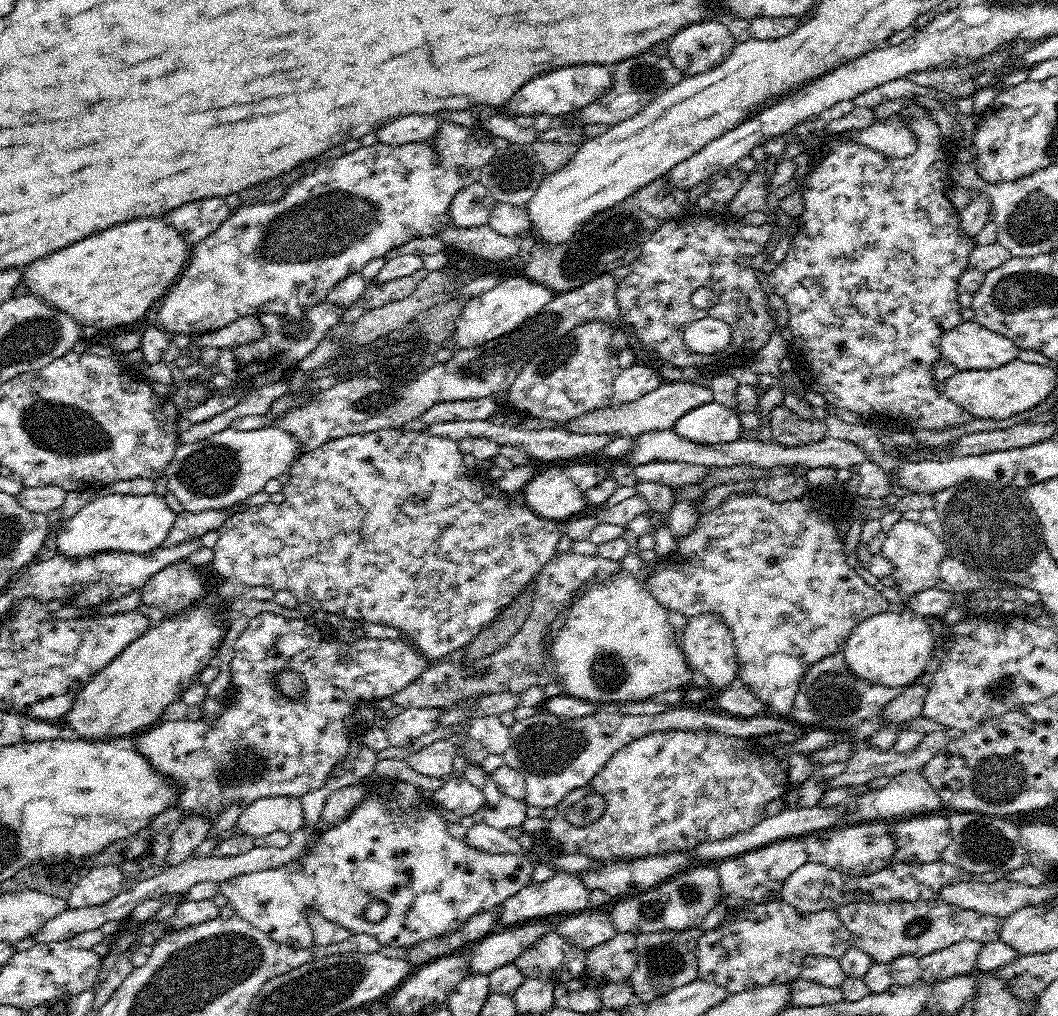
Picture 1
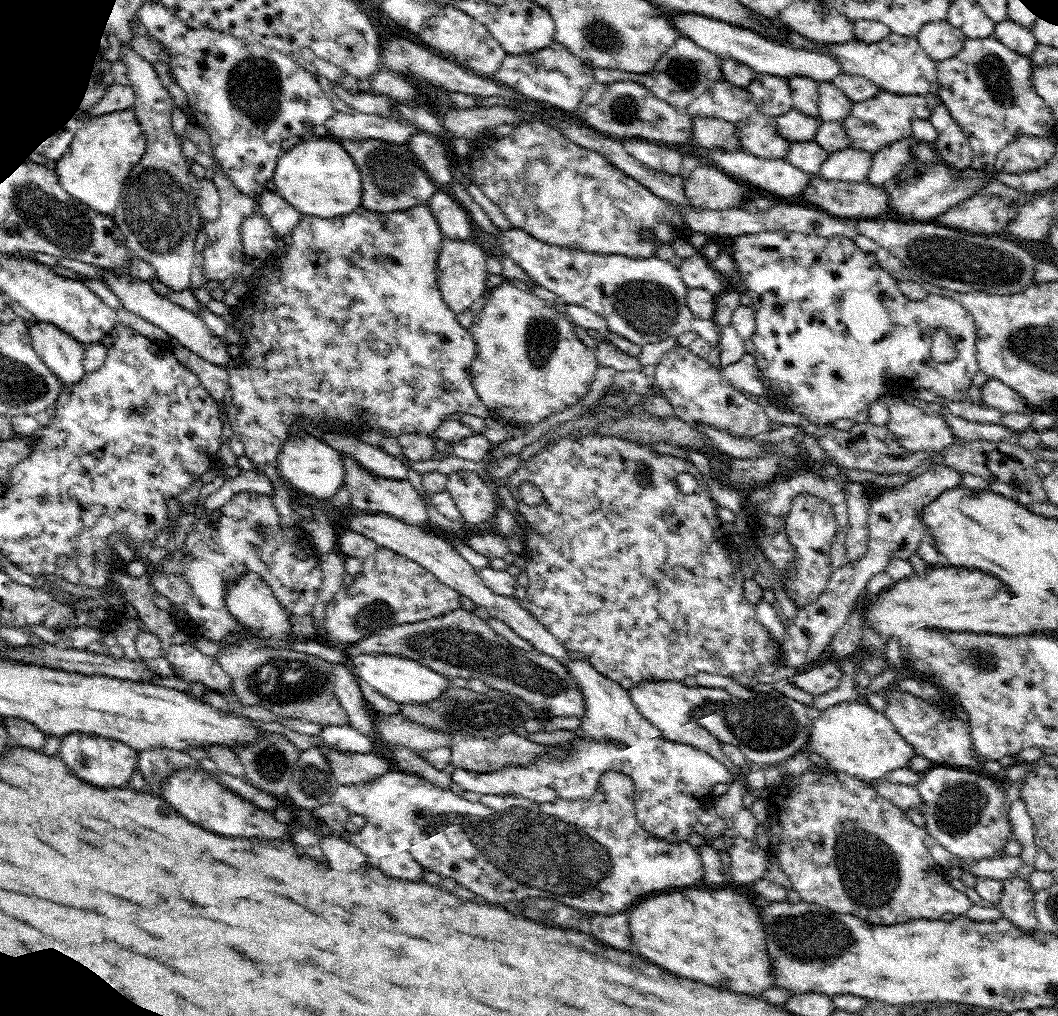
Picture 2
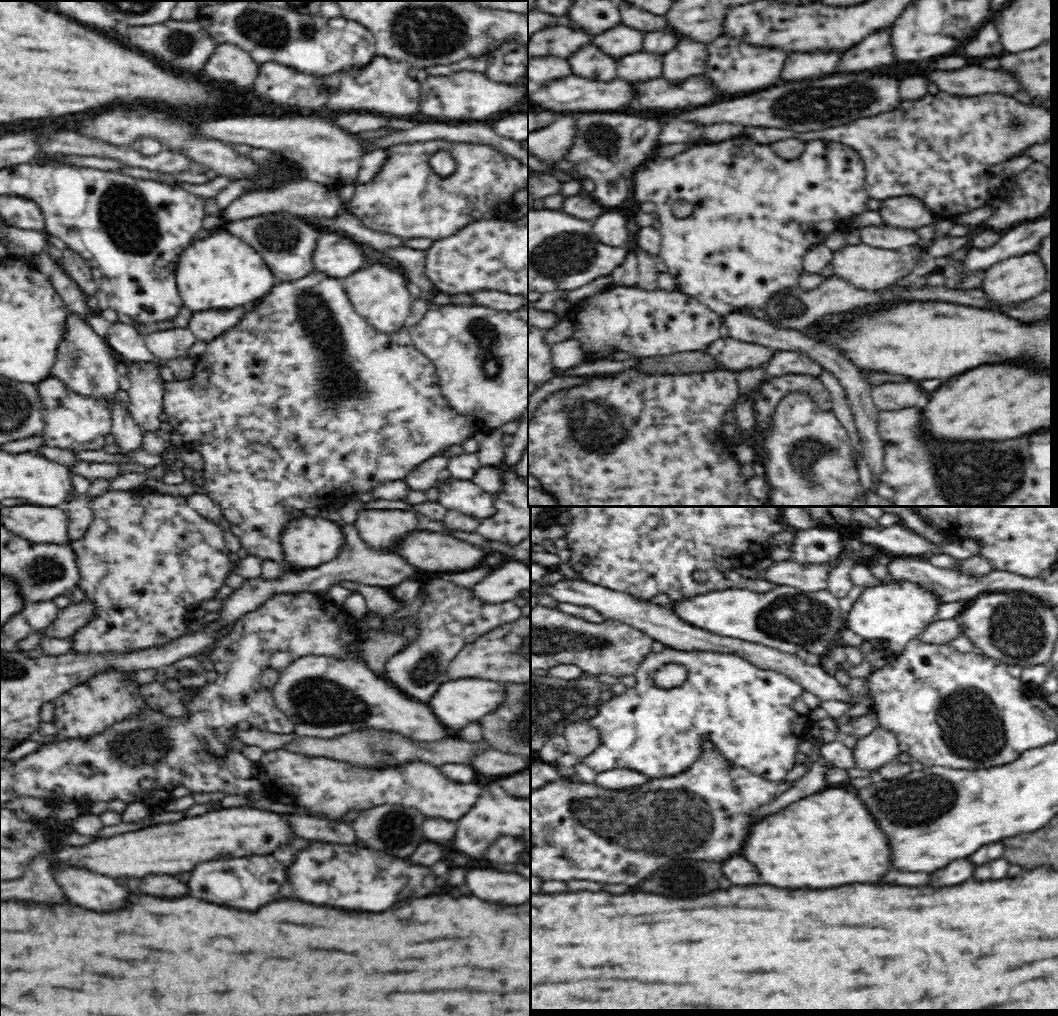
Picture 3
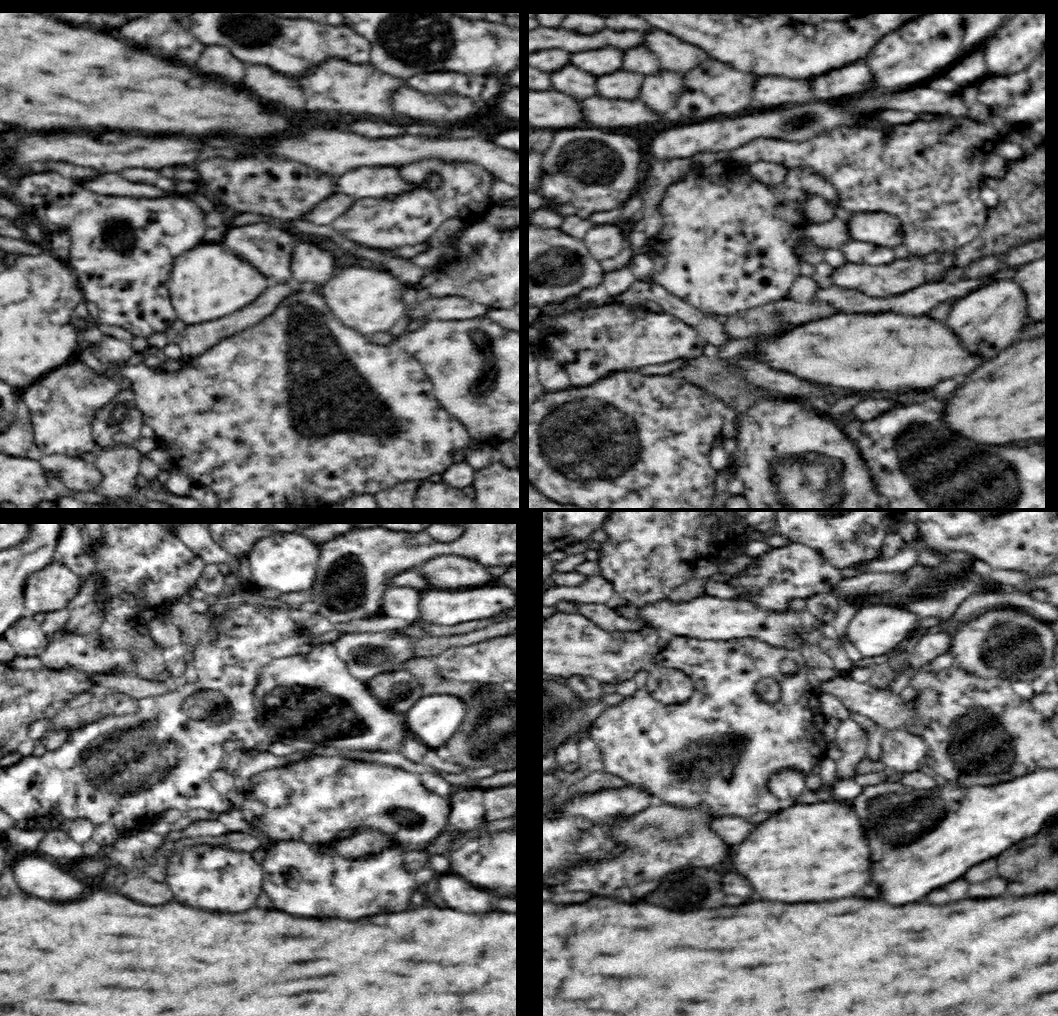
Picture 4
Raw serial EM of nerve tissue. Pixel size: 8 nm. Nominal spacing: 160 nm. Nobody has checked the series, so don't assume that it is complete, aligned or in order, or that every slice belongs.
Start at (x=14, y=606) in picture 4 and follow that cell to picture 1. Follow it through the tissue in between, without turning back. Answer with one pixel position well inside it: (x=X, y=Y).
(x=1038, y=212)

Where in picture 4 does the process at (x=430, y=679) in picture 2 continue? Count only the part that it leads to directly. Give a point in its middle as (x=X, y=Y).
(x=435, y=718)

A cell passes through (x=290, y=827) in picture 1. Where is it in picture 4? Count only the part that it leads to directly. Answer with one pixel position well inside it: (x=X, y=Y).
(x=874, y=281)

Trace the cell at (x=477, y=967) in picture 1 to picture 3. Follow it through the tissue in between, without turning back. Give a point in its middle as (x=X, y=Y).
(x=574, y=93)

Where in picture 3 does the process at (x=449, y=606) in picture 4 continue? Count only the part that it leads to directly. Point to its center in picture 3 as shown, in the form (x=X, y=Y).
(x=507, y=582)

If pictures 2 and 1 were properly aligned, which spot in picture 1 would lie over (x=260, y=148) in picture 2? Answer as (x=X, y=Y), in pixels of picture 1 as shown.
(x=953, y=639)

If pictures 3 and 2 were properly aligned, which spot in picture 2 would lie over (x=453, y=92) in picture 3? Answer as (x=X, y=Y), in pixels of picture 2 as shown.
(x=605, y=99)

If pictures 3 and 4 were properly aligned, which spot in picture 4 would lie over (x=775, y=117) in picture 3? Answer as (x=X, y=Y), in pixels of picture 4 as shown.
(x=770, y=134)

